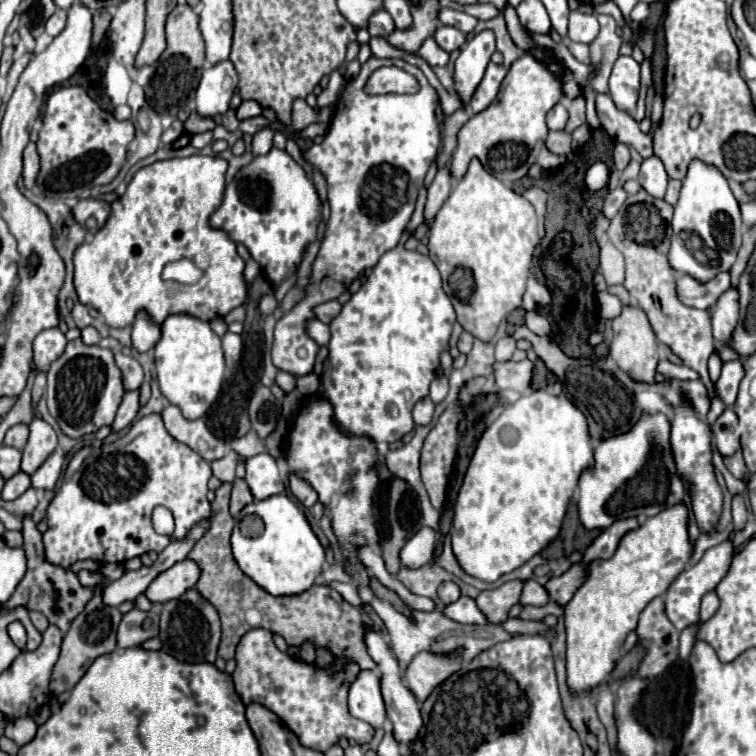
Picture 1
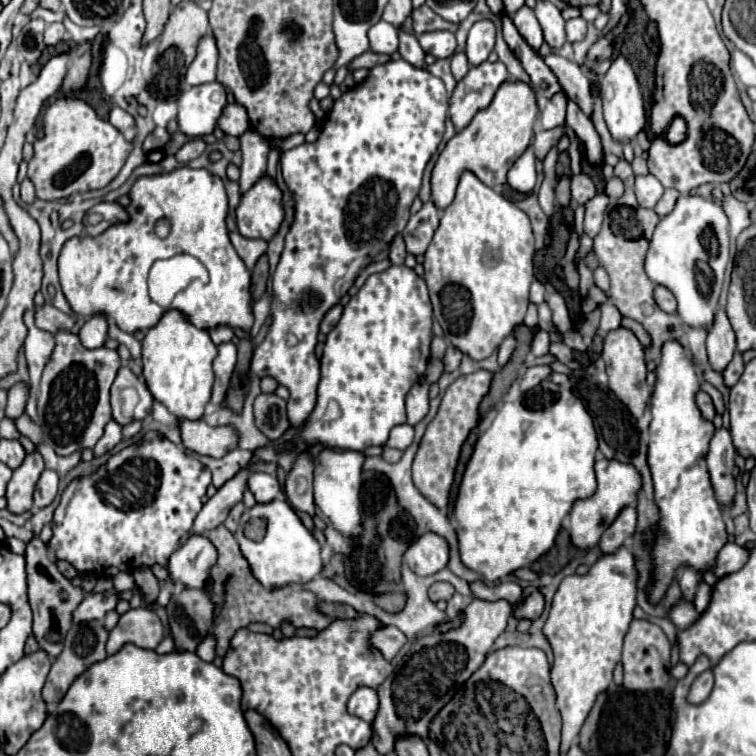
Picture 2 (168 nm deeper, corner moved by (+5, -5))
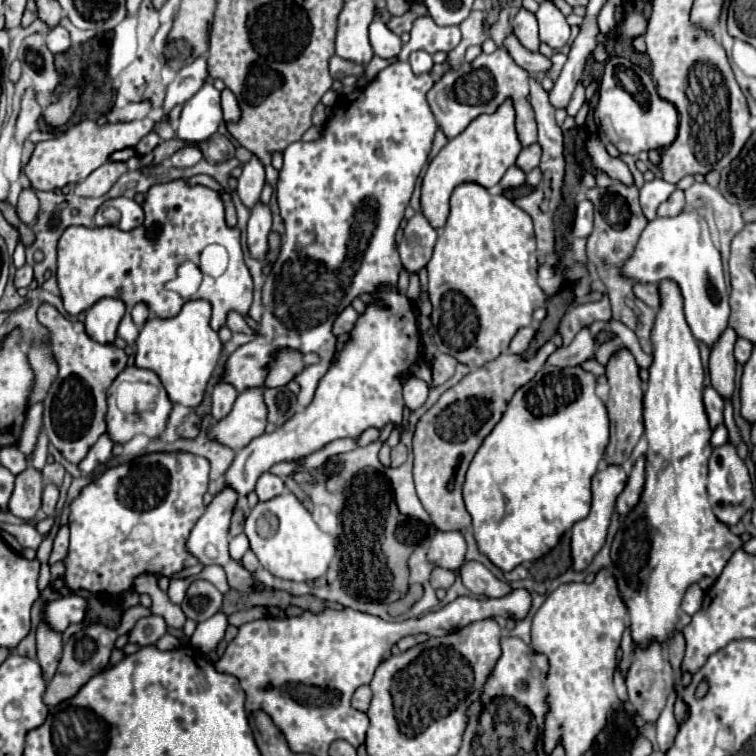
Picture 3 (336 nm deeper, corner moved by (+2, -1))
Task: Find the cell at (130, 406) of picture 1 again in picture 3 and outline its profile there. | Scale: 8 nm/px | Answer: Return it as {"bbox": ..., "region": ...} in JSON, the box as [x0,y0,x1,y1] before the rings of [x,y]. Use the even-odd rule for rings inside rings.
{"bbox":[78,435,112,473],"region":[[[102,435],[98,443],[88,451],[88,455],[78,463],[78,469],[82,473],[92,473],[100,463],[104,463],[112,453],[112,441],[108,435]]]}

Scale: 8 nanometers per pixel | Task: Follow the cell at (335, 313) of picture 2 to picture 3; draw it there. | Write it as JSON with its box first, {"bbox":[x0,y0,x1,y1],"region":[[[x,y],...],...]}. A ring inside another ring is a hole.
{"bbox":[334,307,358,335],"region":[[[346,307],[346,309],[338,315],[338,319],[336,319],[336,323],[334,323],[334,335],[350,333],[350,331],[354,329],[356,317],[358,317],[358,313],[356,313],[352,307]]]}

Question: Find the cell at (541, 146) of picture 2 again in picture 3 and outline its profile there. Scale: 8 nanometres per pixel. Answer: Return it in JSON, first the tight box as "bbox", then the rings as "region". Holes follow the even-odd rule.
{"bbox":[516,143,542,173],"region":[[[534,143],[534,145],[530,145],[530,147],[524,147],[524,149],[520,151],[518,159],[516,159],[516,165],[518,165],[524,173],[528,173],[528,171],[532,171],[534,167],[538,167],[538,163],[540,163],[540,153],[542,153],[542,149],[540,149],[538,143]]]}

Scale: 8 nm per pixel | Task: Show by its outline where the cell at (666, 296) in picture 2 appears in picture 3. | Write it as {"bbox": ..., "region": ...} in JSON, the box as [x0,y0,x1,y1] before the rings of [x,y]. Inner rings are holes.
{"bbox":[634,283,660,309],"region":[[[634,283],[634,295],[644,301],[648,307],[658,309],[660,307],[660,295],[658,295],[658,285],[650,283]]]}

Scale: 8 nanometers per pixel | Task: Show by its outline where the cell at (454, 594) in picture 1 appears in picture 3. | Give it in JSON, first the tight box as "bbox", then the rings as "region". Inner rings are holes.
{"bbox":[430,567,456,589],"region":[[[434,567],[432,575],[430,575],[430,583],[434,589],[438,589],[438,587],[448,589],[454,583],[454,579],[456,579],[456,575],[450,569],[440,569],[440,567]]]}

